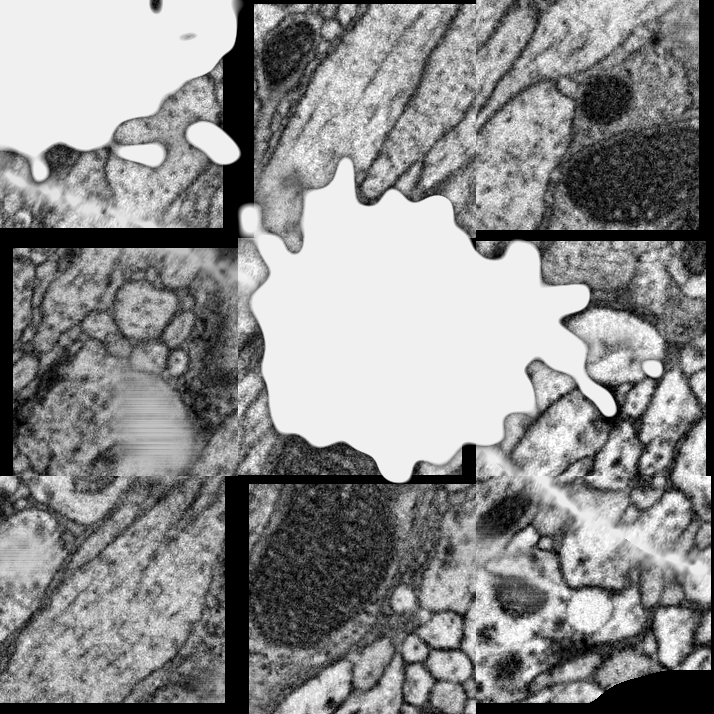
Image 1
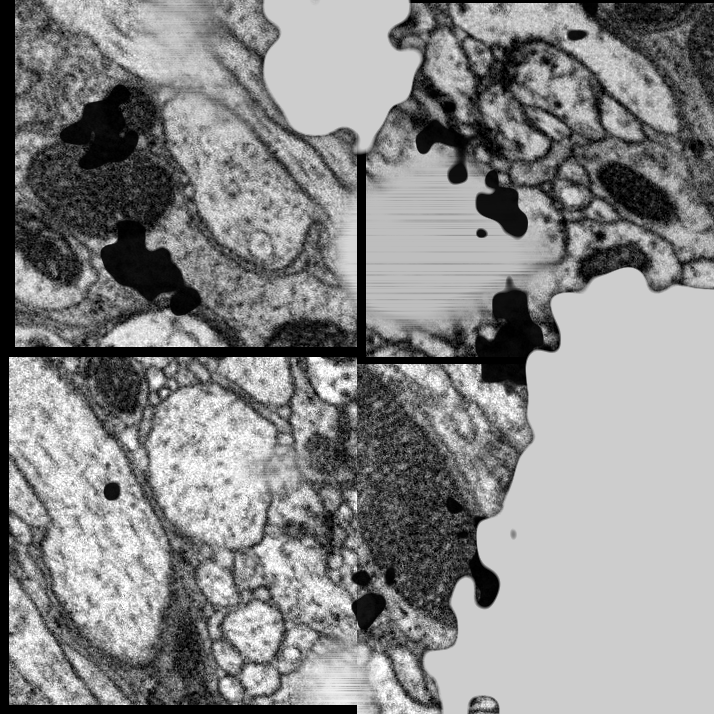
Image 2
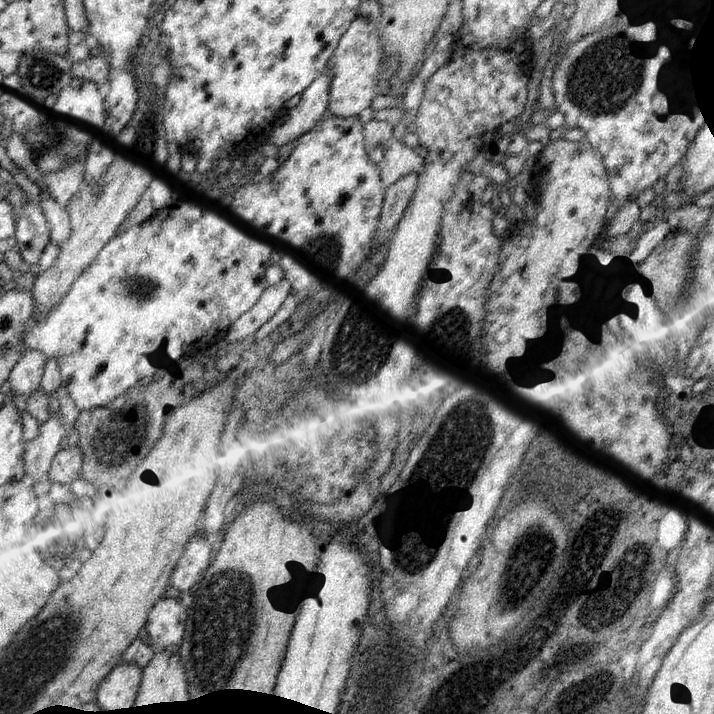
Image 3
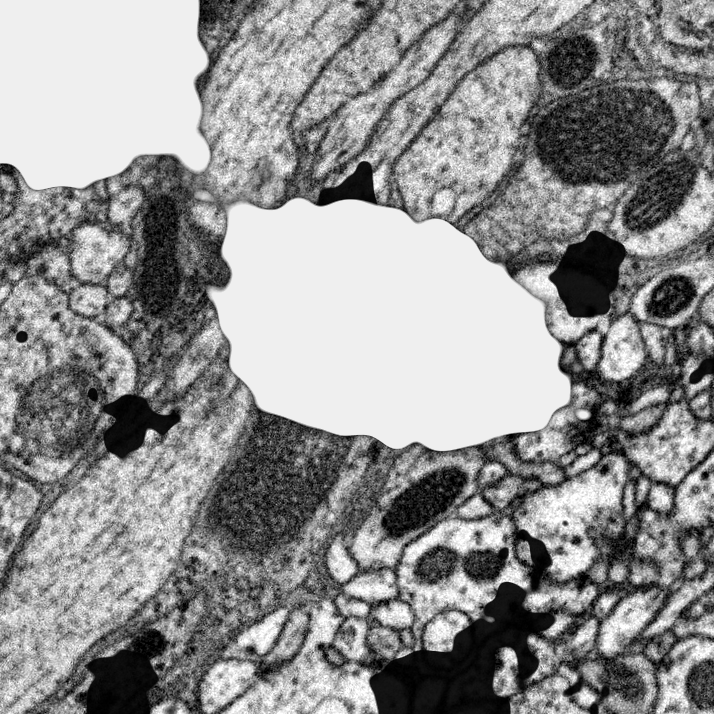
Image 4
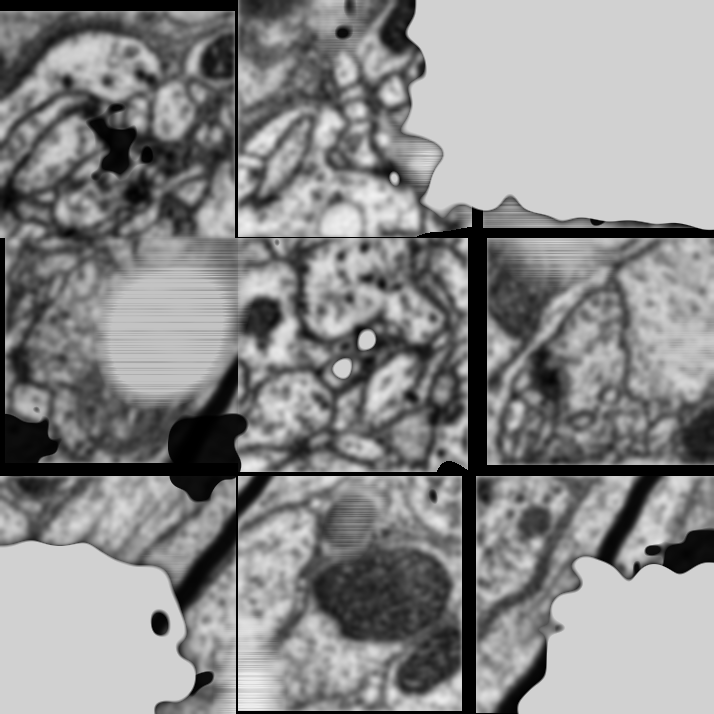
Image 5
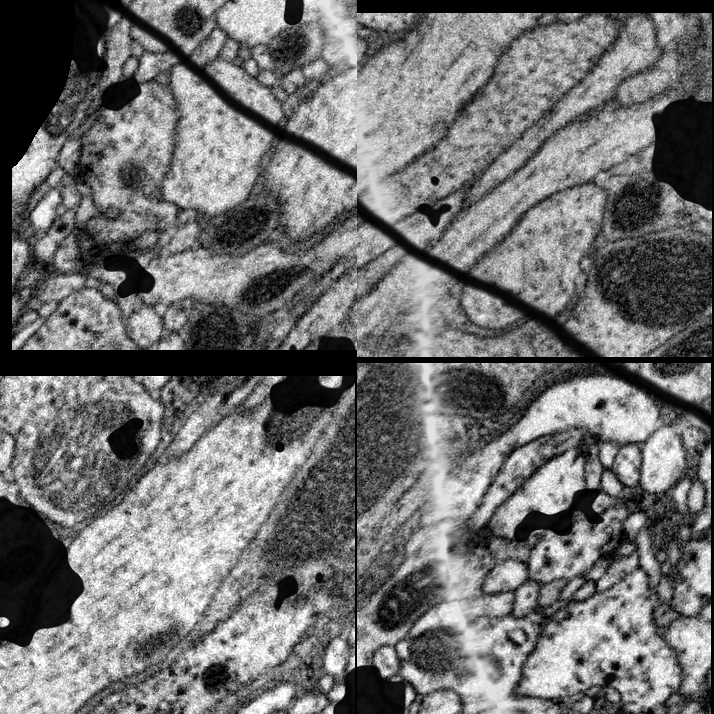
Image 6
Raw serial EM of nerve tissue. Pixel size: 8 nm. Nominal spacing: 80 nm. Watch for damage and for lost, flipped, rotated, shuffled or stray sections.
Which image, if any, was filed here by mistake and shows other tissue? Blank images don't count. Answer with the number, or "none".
3

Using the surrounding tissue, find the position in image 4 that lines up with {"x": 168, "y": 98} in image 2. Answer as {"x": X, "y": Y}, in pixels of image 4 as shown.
{"x": 527, "y": 49}

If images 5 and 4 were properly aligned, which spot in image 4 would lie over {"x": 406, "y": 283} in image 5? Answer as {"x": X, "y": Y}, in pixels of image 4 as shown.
{"x": 627, "y": 532}

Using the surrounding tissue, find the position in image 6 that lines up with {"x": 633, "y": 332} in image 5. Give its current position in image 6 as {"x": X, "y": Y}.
{"x": 171, "y": 129}

